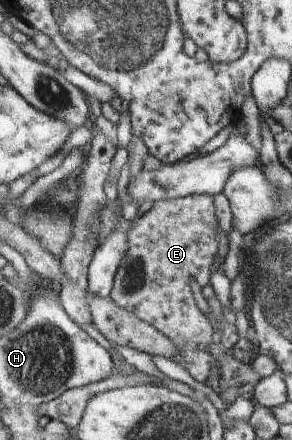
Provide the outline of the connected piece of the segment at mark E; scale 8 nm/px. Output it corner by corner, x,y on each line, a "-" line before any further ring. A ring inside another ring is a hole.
198,194
154,203
151,210
136,219
127,234
128,251
120,262
109,297
120,307
134,312
142,321
167,335
178,349
178,353
170,359
184,367
196,381
208,381
212,365
217,364
209,350
212,335
215,335
214,328
206,315
198,309
190,281
193,277
201,287
211,283
211,267
218,253
218,216
216,217
214,199
208,194

